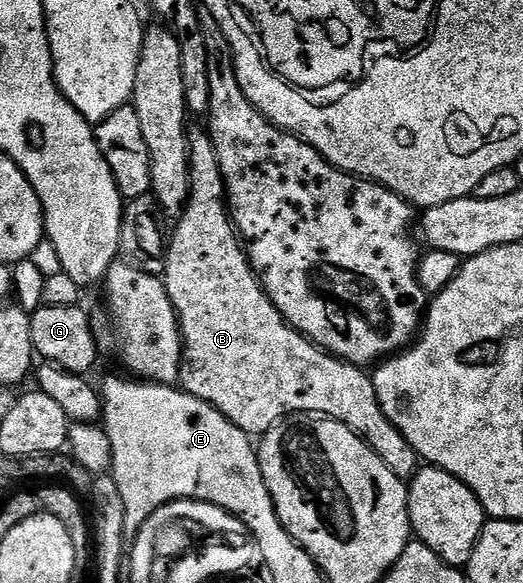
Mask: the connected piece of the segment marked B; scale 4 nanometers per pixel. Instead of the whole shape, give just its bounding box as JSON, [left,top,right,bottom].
[164,128,420,480]

